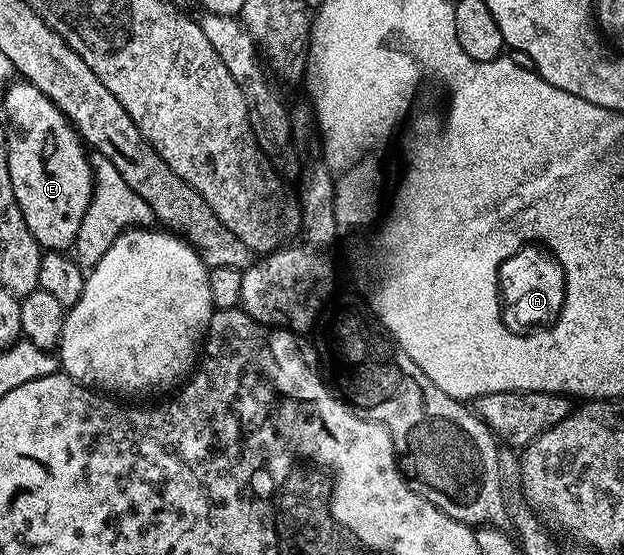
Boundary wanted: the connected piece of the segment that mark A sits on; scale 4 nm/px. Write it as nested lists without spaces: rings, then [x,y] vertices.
[[[524,238],[516,250],[504,254],[500,262],[496,262],[496,318],[500,326],[512,338],[540,338],[540,334],[552,334],[556,326],[560,326],[560,318],[564,318],[564,306],[568,306],[568,270],[564,270],[564,262],[560,262],[560,254],[544,242],[544,238]]]

